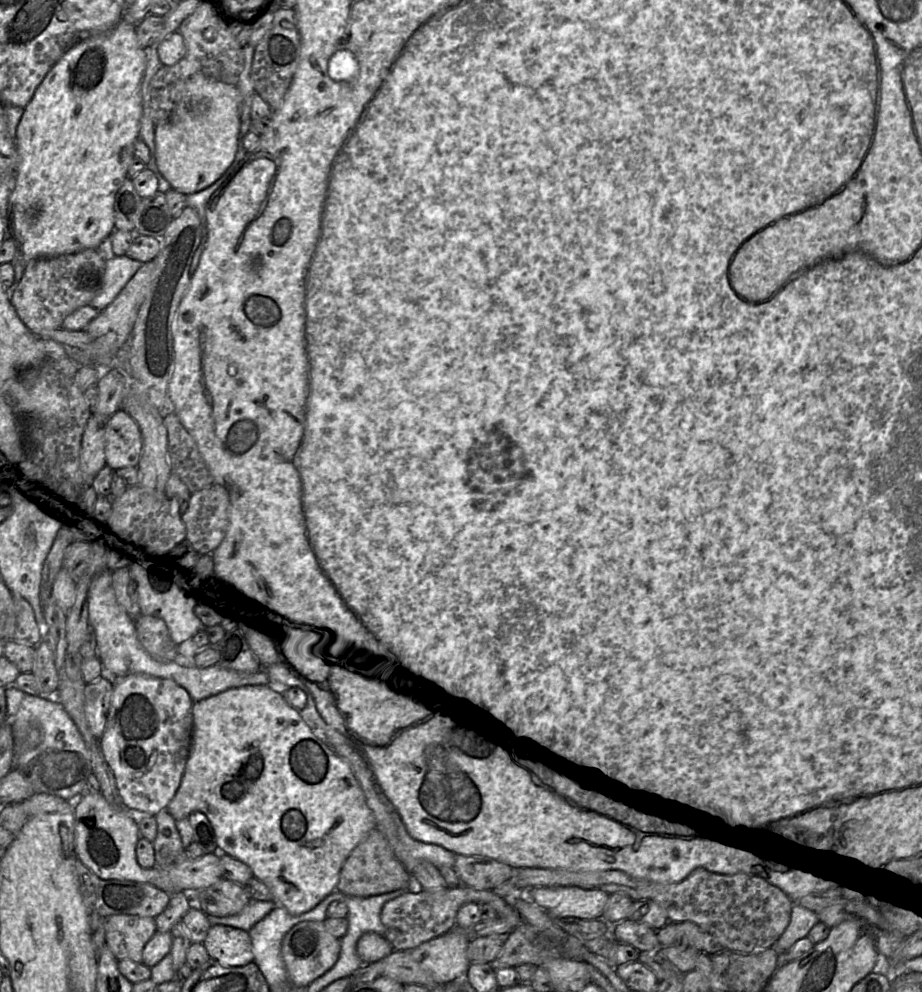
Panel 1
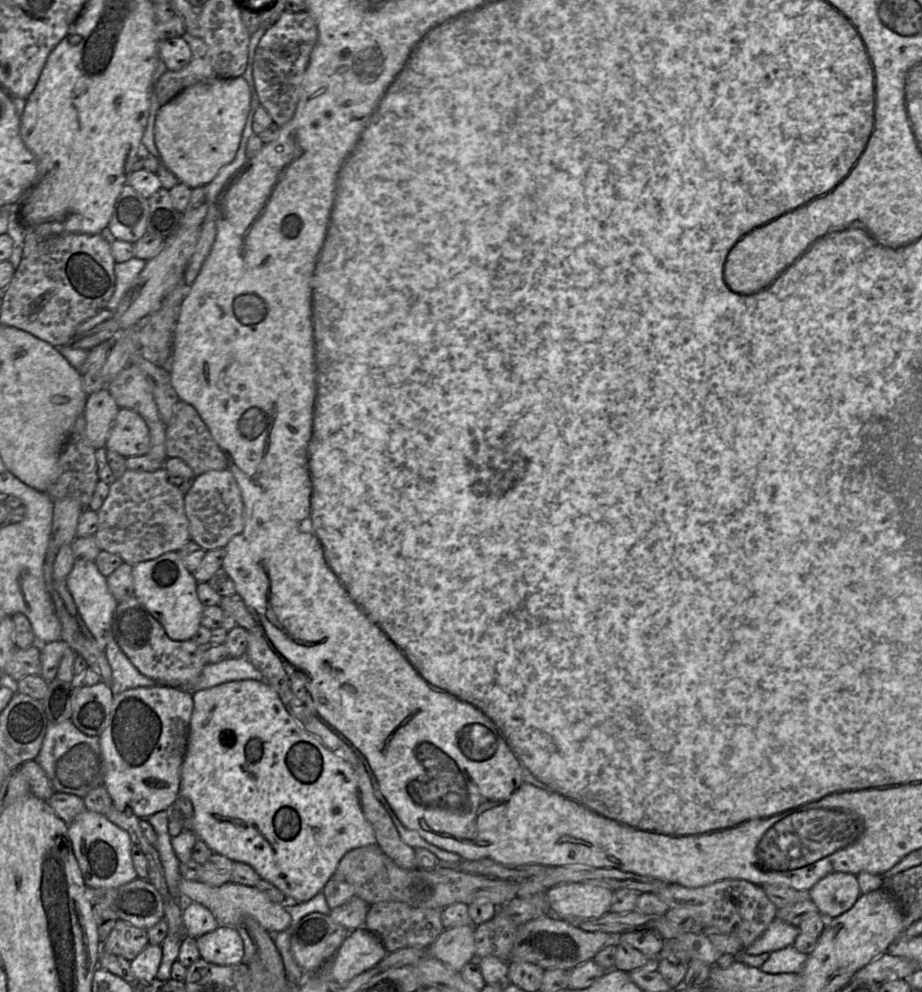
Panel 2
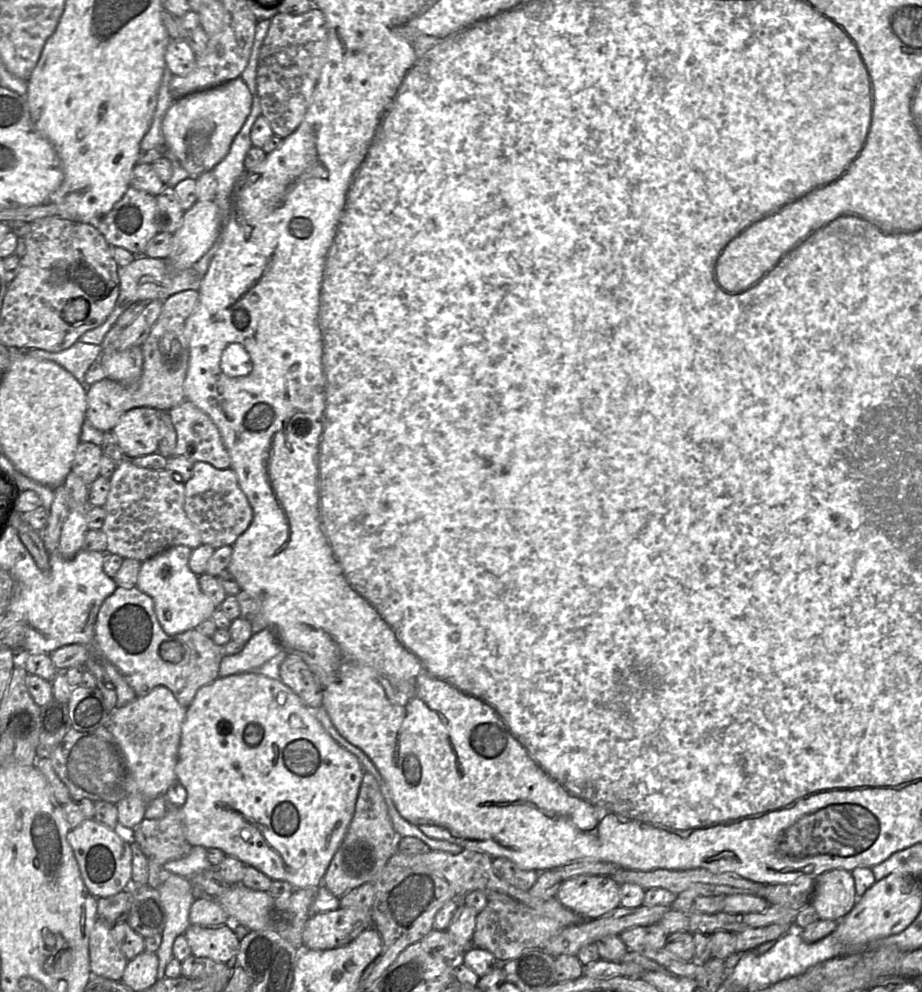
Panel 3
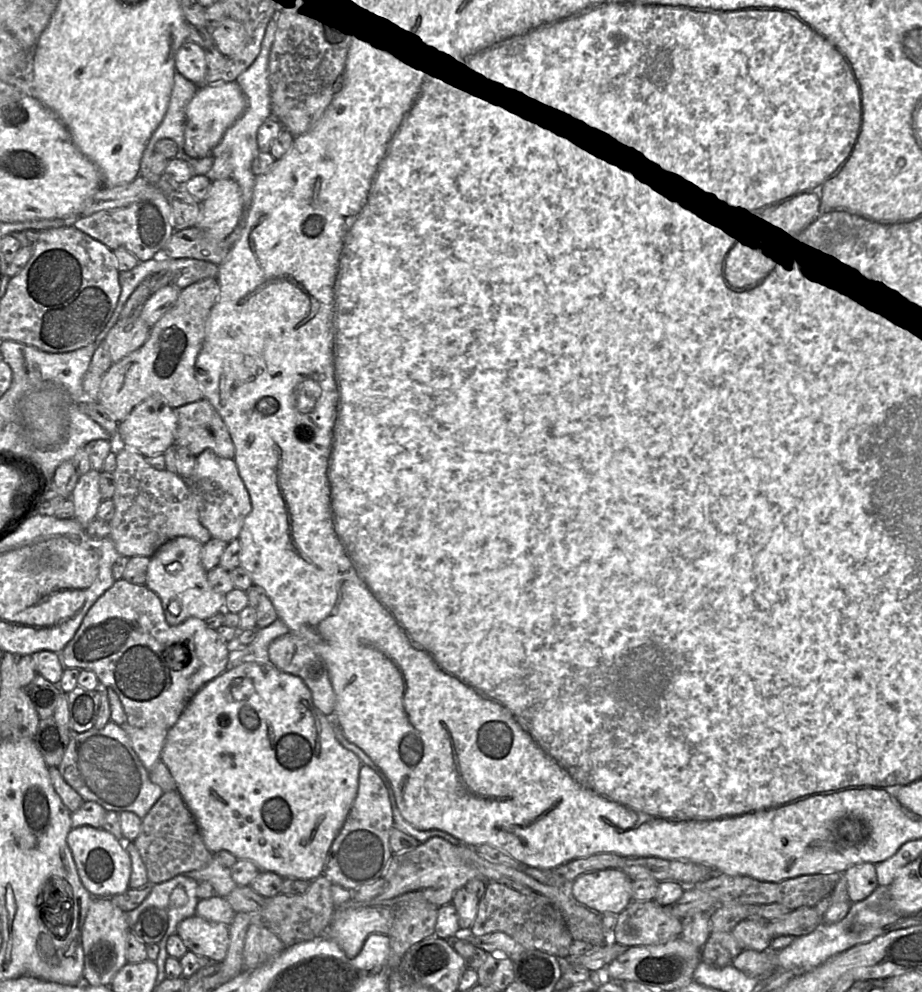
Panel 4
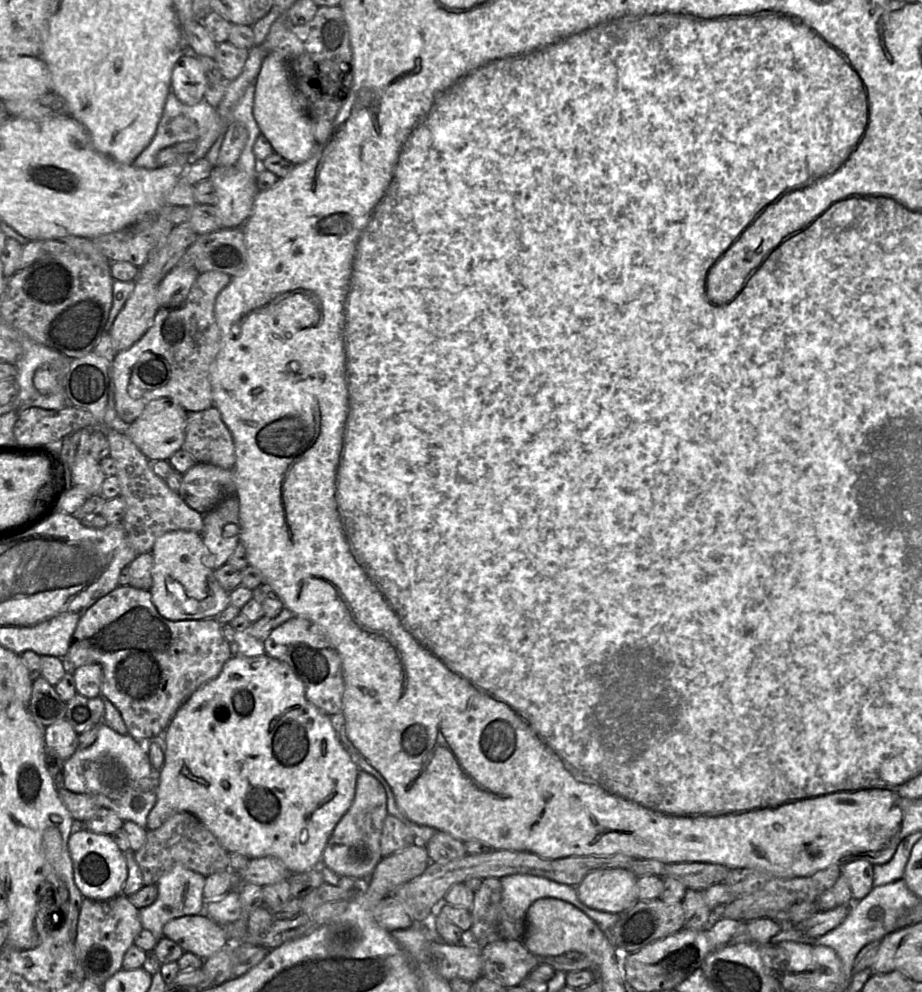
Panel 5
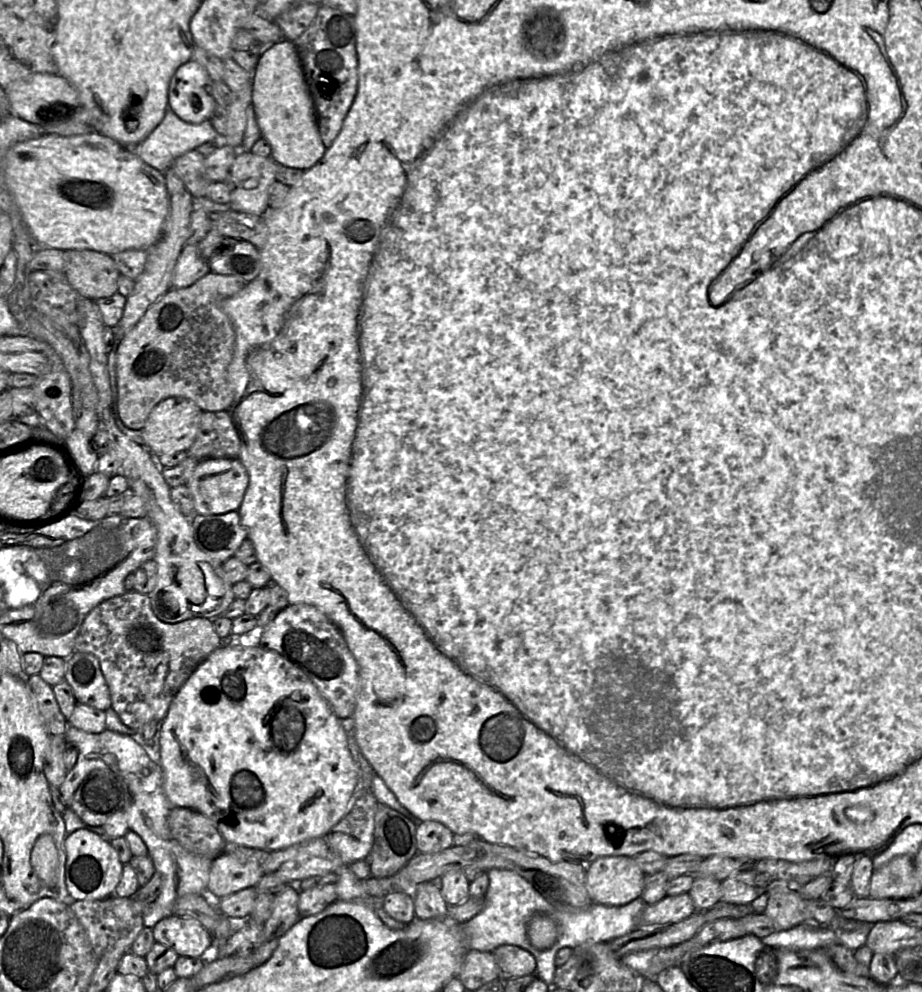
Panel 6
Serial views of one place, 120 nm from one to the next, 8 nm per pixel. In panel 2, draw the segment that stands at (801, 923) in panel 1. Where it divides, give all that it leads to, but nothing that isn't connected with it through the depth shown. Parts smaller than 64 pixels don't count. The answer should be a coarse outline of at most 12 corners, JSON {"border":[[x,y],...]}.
{"border":[[775,918],[746,954],[793,945],[799,928]]}

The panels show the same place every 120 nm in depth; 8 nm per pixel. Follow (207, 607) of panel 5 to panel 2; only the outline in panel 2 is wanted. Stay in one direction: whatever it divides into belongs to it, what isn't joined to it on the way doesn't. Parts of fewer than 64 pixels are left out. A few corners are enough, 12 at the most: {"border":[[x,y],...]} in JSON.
{"border":[[178,552],[133,566],[134,596],[175,641],[204,606]]}

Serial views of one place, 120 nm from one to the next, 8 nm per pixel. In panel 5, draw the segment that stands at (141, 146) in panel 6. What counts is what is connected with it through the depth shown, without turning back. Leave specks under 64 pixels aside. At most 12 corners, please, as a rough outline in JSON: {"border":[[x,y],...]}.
{"border":[[170,91],[153,139],[133,164],[158,167],[160,150],[198,141],[221,126],[206,101],[186,105]]}

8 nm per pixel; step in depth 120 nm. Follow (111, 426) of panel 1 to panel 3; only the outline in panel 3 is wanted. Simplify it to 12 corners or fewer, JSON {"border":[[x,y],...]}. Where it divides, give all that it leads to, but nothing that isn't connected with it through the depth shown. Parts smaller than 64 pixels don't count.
{"border":[[128,410],[112,429],[126,458],[158,451],[160,411]]}

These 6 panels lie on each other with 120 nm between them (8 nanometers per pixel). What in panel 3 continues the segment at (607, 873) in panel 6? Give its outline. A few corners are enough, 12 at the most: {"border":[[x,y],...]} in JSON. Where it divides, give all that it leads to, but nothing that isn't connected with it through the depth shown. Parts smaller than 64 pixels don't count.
{"border":[[611,876],[565,880],[555,898],[596,919],[620,907]]}

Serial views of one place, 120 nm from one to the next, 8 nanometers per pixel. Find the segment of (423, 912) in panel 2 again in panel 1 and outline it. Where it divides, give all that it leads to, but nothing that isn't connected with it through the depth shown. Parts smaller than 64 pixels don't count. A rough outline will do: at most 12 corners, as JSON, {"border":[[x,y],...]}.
{"border":[[413,887],[386,902],[384,938],[407,951],[456,926],[467,903],[513,927],[518,912],[491,890]]}

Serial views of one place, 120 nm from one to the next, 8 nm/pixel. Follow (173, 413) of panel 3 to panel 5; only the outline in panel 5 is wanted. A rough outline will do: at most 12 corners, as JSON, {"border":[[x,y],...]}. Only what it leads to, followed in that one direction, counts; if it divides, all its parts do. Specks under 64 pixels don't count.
{"border":[[214,406],[187,412],[183,449],[234,468],[234,441]]}

